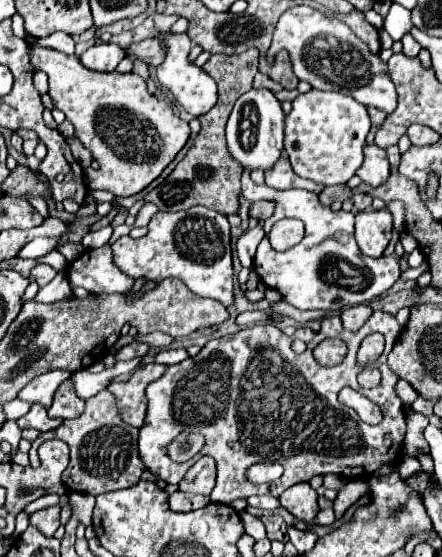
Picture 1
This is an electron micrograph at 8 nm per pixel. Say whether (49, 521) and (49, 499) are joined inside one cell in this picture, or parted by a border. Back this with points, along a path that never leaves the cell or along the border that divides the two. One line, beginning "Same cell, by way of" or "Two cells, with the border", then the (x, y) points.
Two cells, with the border (30, 515), (34, 514), (35, 512), (38, 512), (39, 510), (43, 510), (43, 508), (50, 508), (51, 506), (59, 505)

